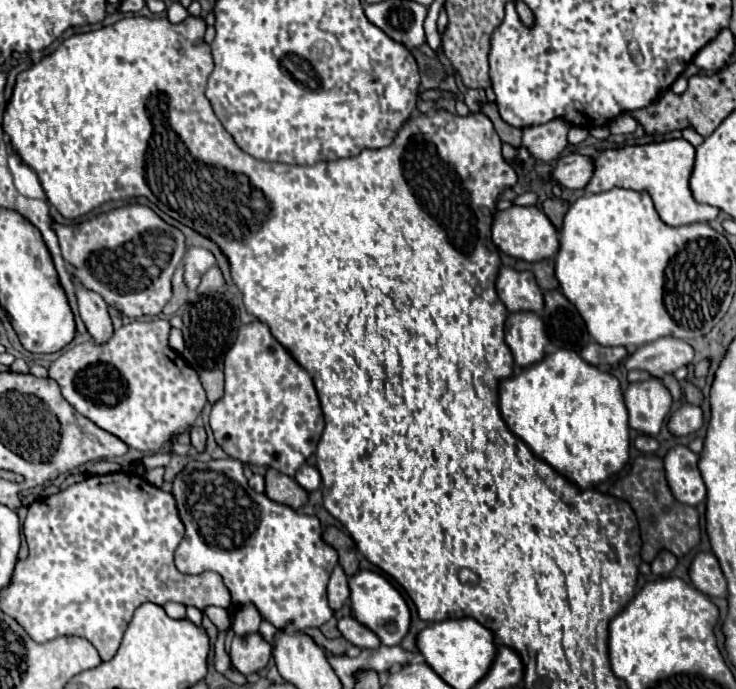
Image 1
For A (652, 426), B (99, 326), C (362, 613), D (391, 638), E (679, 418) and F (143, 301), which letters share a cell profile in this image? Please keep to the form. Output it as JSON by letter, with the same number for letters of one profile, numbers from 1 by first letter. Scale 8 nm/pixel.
{"A":1,"B":2,"C":3,"D":3,"E":4,"F":5}

